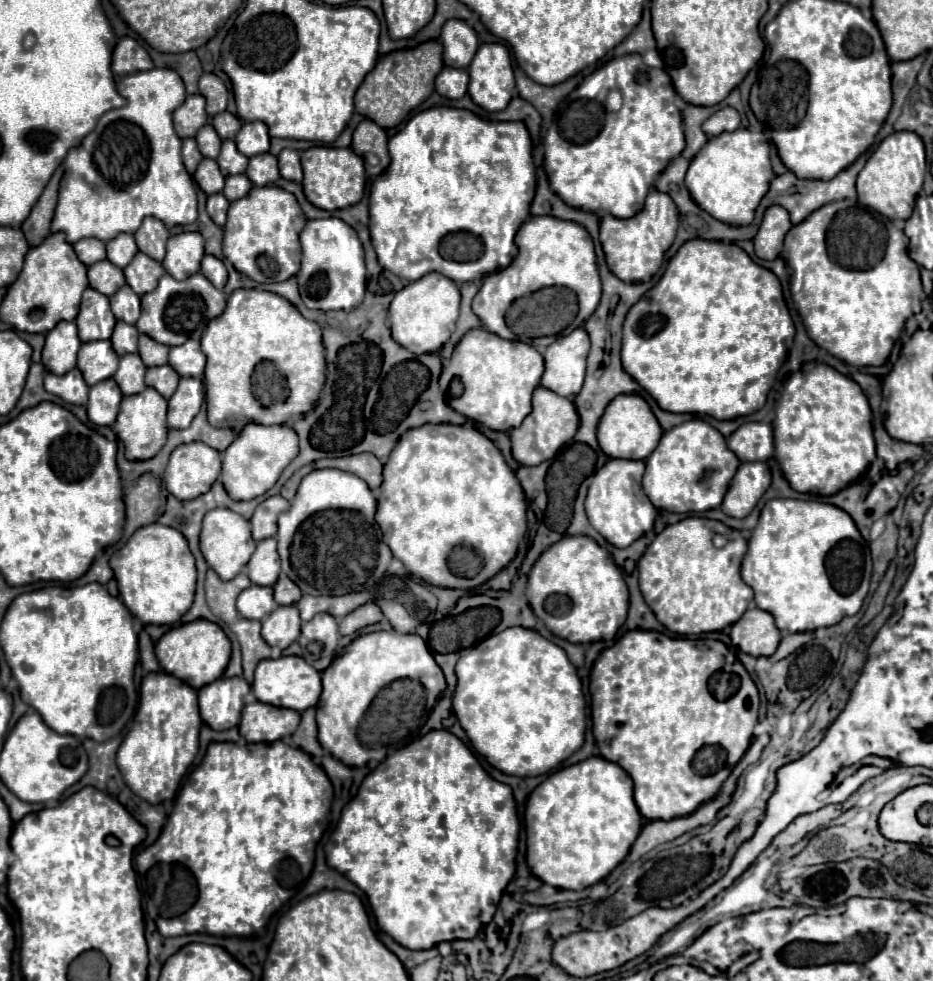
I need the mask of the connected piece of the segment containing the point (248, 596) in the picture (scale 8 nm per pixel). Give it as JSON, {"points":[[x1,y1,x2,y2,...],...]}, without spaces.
{"points":[[250,585,248,589,244,589,238,595,236,601,236,609,240,611,242,617,246,619,264,619,266,615,270,615,270,611,274,611,274,607,278,607,278,603,274,603,272,597,272,587,260,587,260,585]]}

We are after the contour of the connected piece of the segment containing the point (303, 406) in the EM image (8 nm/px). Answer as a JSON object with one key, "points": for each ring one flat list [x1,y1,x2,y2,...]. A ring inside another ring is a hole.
{"points":[[236,289,236,291,232,291,232,295,228,297,228,305,226,305,224,313,218,315,218,317,214,317,214,319,208,323,208,327,206,327,204,335,202,335,202,353,206,355,206,373,204,373,206,409,208,409,208,421,210,421,214,427,230,427,230,429,234,429,234,431,240,431,246,423,258,423,258,425,280,425,280,423,288,423,288,421,292,421,292,417,302,415,302,411,310,411,310,407,314,407,314,403,316,403,316,399,318,399,318,391,322,391,322,379,326,379,326,361,324,361,324,347,322,347,322,331,320,331,320,327,318,327,314,321,304,319,304,317,298,313,298,309,296,309,290,301,286,301,284,297,280,297,280,295,276,295,276,293,270,293,270,291,258,291,258,289],[260,361,272,361,272,363,278,367,278,371,284,373,284,377,286,377,286,397,284,397,284,377,282,377,278,371,274,371,274,369,260,369,260,367,258,367,258,371,254,373,252,387,250,387,250,375,252,375,254,367,256,367]]}

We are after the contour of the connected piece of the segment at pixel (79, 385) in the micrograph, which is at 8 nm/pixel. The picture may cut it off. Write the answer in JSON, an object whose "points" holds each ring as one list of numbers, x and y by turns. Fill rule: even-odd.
{"points":[[76,367,72,371,64,373,64,375,54,375,54,373,48,371,44,375,44,389,48,393,52,393,52,395,58,395,66,403,86,405,88,387,86,387,86,383,82,379,82,373]]}

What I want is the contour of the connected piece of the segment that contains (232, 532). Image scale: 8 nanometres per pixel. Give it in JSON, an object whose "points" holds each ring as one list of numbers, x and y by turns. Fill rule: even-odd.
{"points":[[212,509,204,515,202,533,200,533,200,549,206,557,208,565,220,575,220,579,232,579,238,575,248,563,250,555,256,549,256,541,250,535,250,521,230,509]]}

